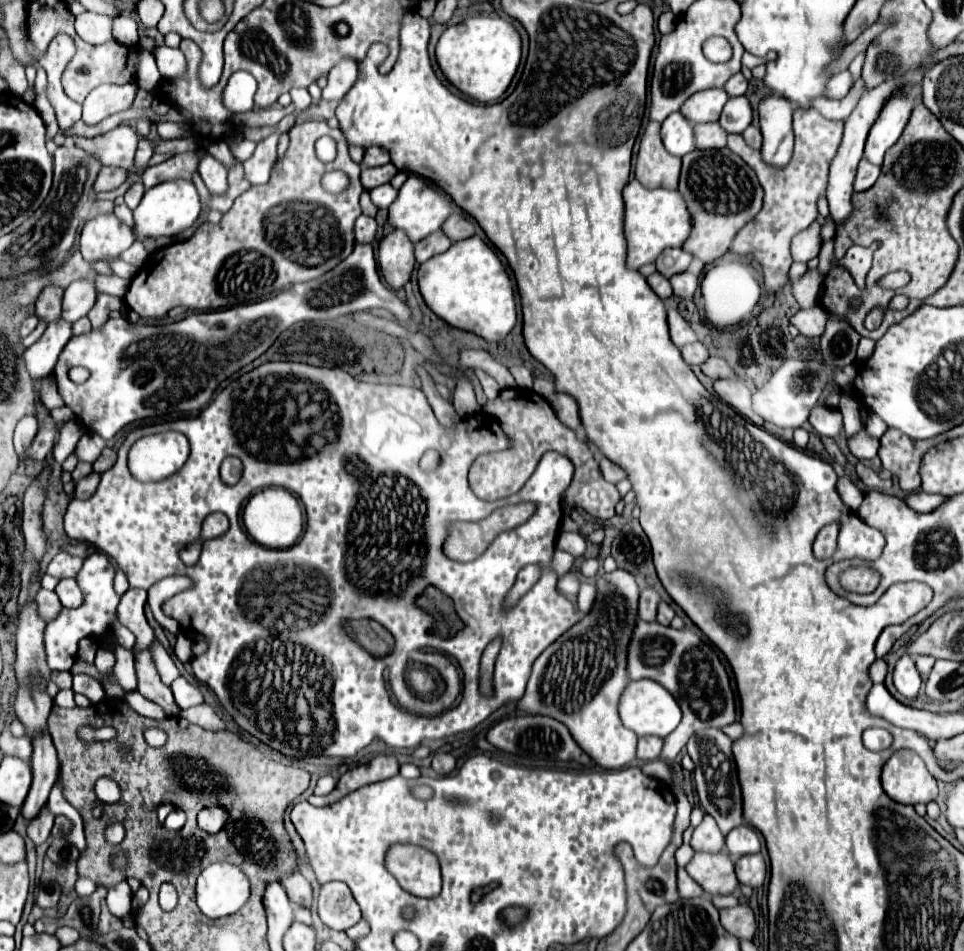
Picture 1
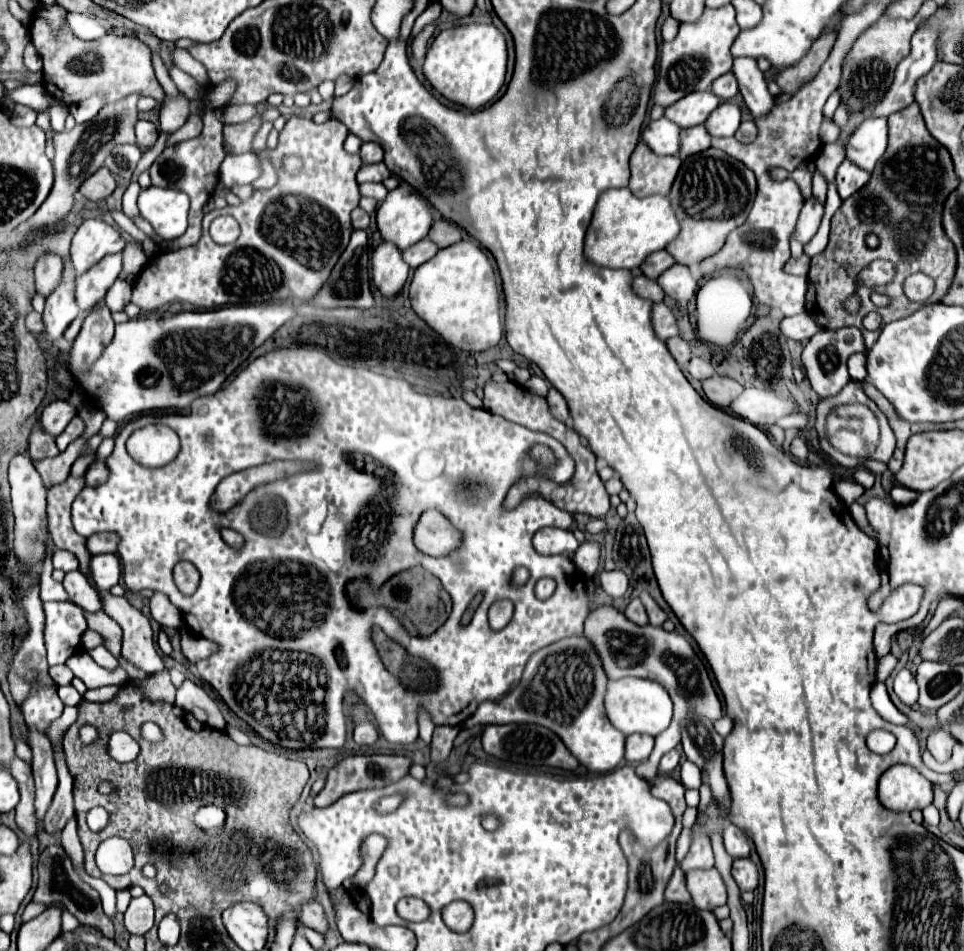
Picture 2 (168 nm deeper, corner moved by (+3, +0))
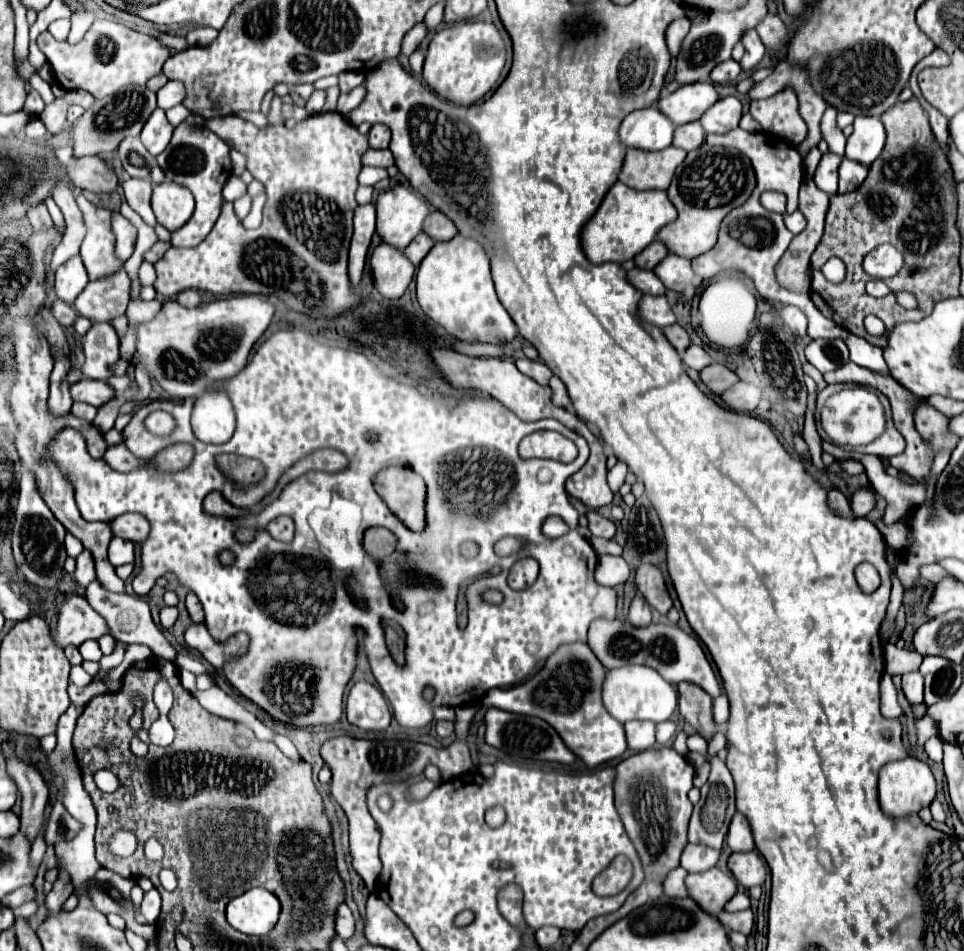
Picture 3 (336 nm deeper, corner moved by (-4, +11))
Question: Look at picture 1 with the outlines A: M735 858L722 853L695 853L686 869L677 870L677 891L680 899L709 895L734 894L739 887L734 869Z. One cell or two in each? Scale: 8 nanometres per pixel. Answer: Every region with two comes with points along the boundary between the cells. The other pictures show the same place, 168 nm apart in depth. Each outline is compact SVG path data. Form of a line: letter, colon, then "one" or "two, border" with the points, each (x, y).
A: two, border (686, 869), (688, 875), (703, 890), (704, 894)

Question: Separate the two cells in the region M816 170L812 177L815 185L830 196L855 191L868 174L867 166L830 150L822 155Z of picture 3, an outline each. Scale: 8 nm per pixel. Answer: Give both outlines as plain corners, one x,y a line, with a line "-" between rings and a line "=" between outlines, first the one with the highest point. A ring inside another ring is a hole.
830,150
826,151
822,155
819,165
817,165
814,177
812,177
818,189
828,193
830,196
837,194
838,169
843,159
844,156
833,153
=
844,158
838,169
837,194
850,193
865,181
868,167
858,161

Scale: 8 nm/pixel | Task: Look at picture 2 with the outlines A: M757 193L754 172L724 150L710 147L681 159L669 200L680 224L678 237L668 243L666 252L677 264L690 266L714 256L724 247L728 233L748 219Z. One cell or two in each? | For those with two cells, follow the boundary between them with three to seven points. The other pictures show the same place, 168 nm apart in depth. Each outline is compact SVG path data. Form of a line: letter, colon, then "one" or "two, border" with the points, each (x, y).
A: one

